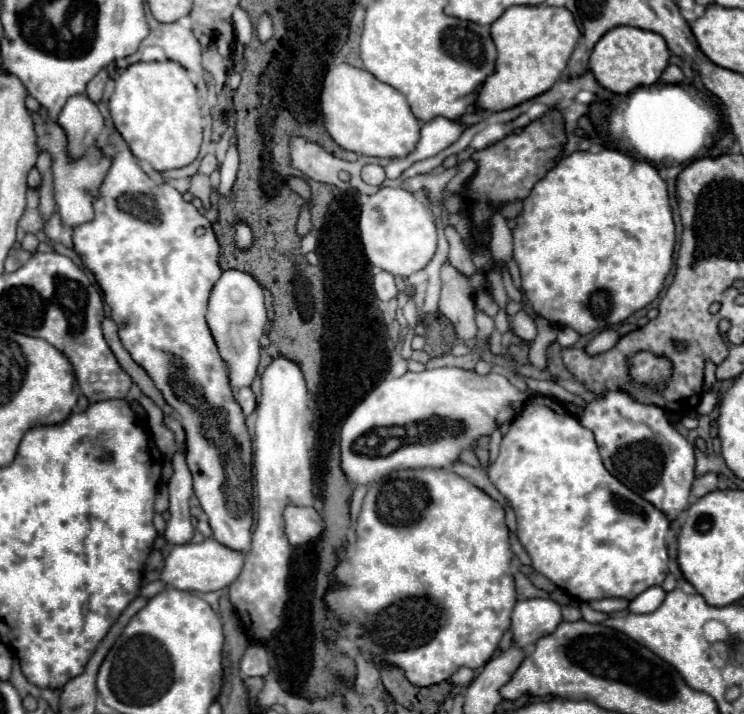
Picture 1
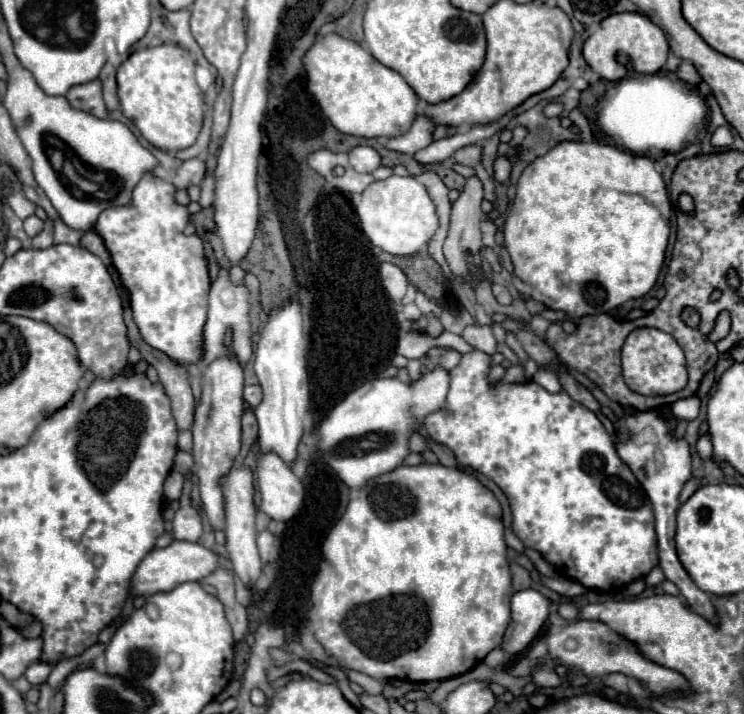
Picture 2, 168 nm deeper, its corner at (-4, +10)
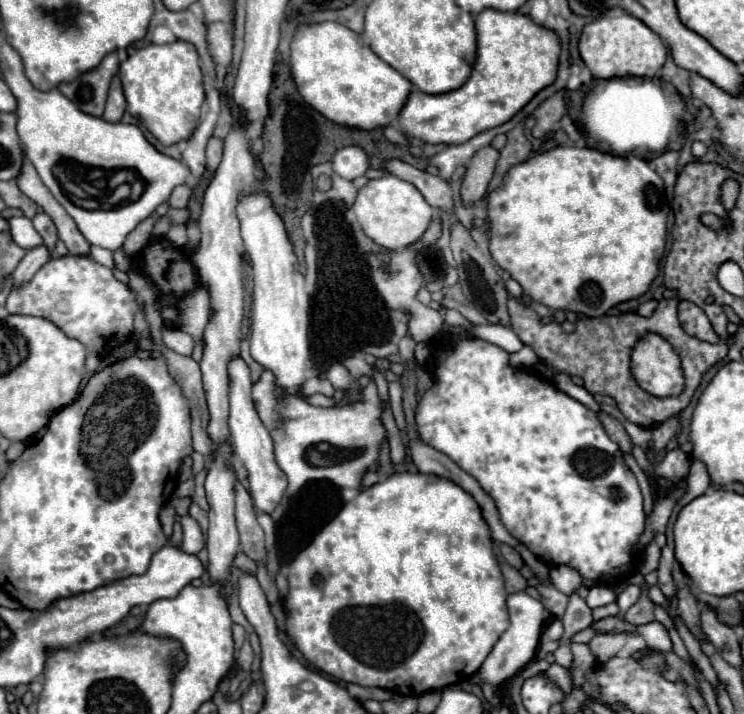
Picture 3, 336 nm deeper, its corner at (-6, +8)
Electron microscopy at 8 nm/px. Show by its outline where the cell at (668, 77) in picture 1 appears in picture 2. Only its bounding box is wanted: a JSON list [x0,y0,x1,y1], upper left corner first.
[676,62,700,86]

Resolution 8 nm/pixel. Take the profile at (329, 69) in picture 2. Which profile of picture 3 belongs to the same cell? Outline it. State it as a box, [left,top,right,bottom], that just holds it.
[290,22,412,130]

